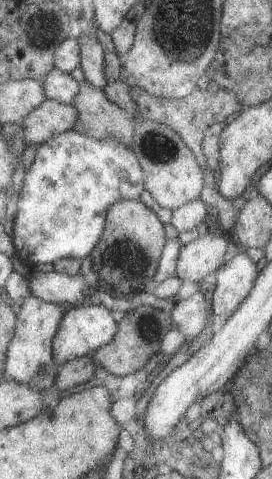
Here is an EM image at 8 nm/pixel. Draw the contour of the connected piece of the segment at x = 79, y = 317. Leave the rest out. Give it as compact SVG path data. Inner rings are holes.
M99 304L77 306L68 308L64 317L60 319L60 325L56 329L56 335L52 339L52 355L56 365L63 365L78 357L88 356L107 345L116 336L118 323L114 320L112 312Z

